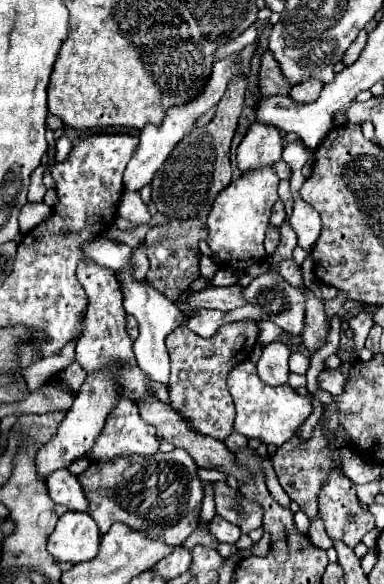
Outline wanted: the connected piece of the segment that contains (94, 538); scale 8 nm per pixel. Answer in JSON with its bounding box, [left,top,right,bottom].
[48,512,100,562]

